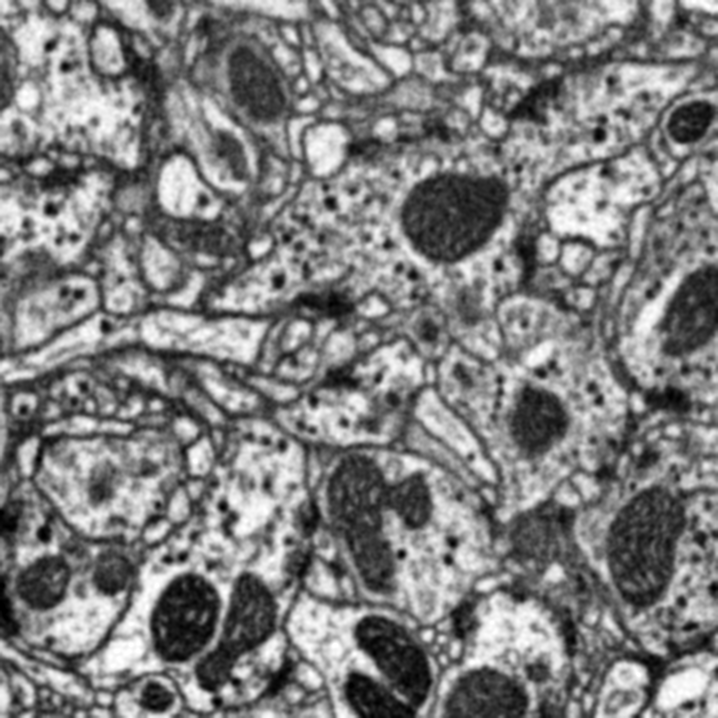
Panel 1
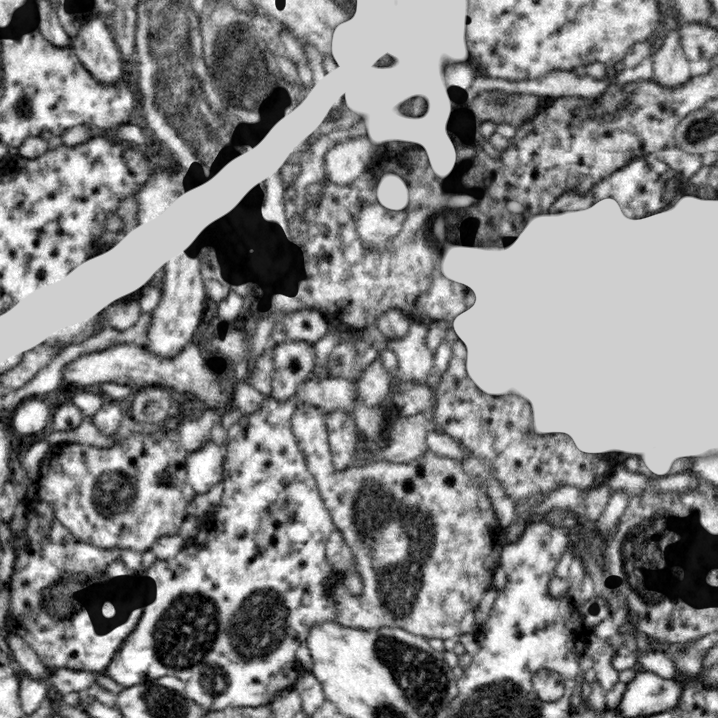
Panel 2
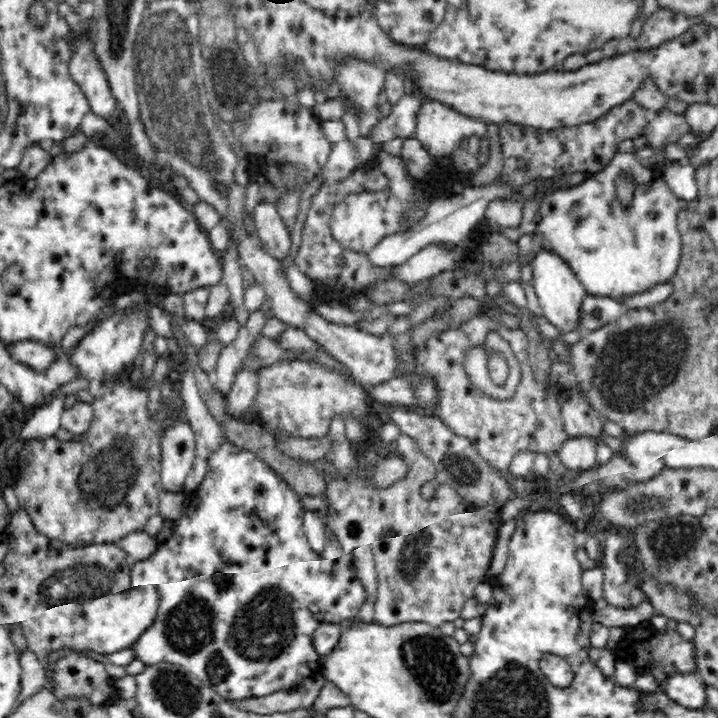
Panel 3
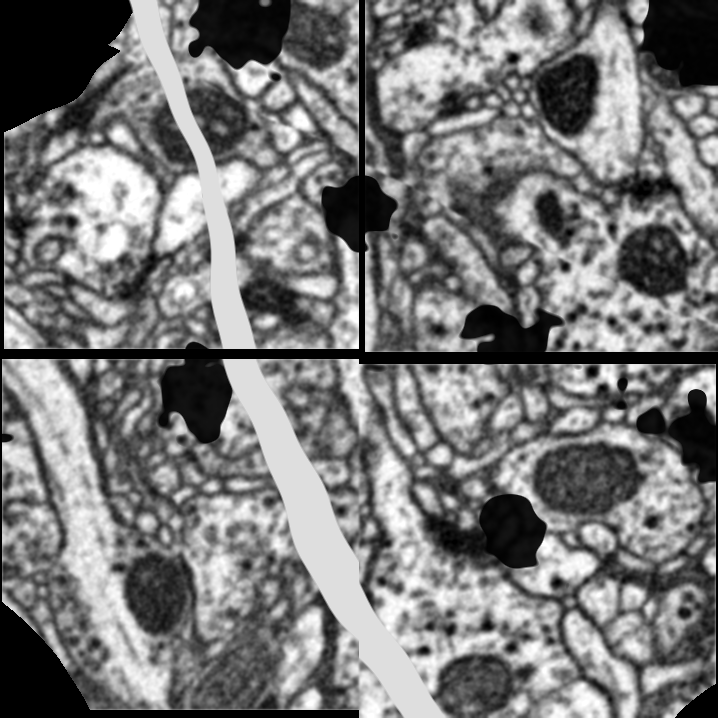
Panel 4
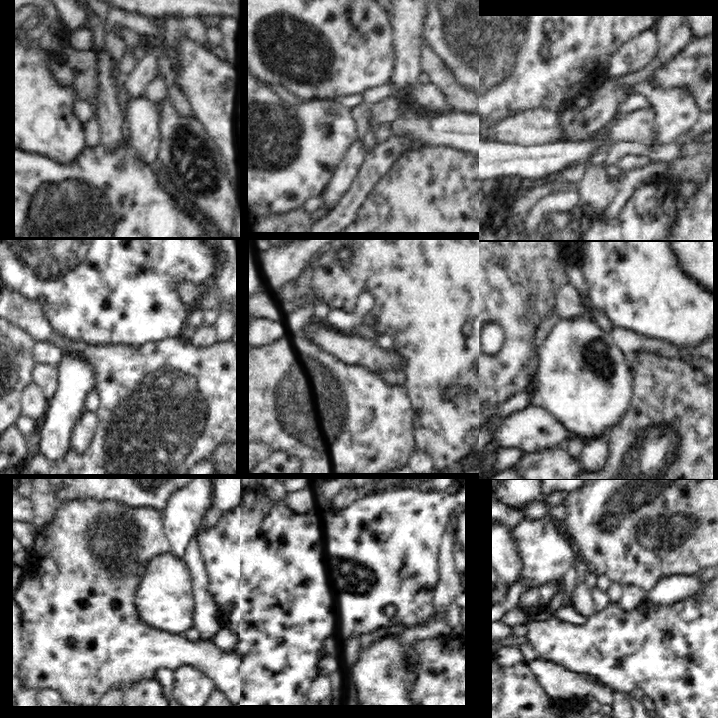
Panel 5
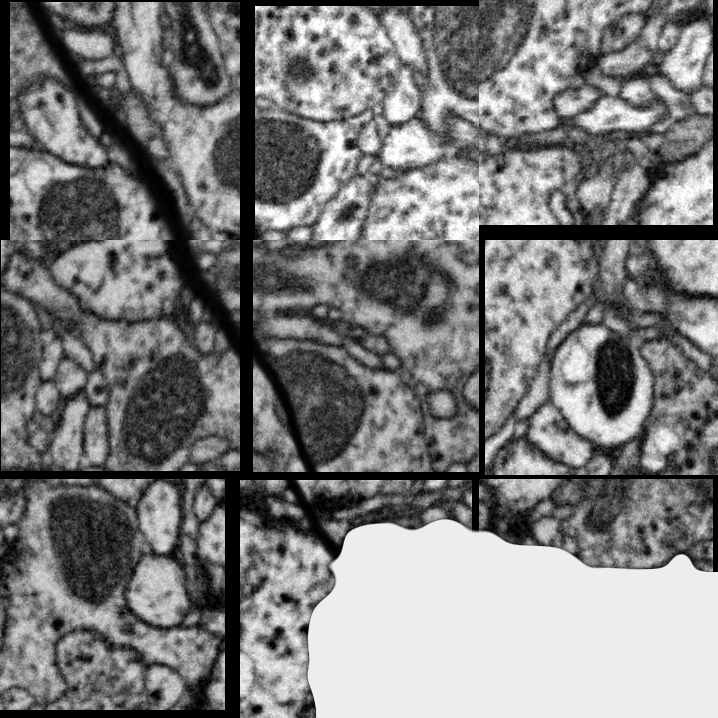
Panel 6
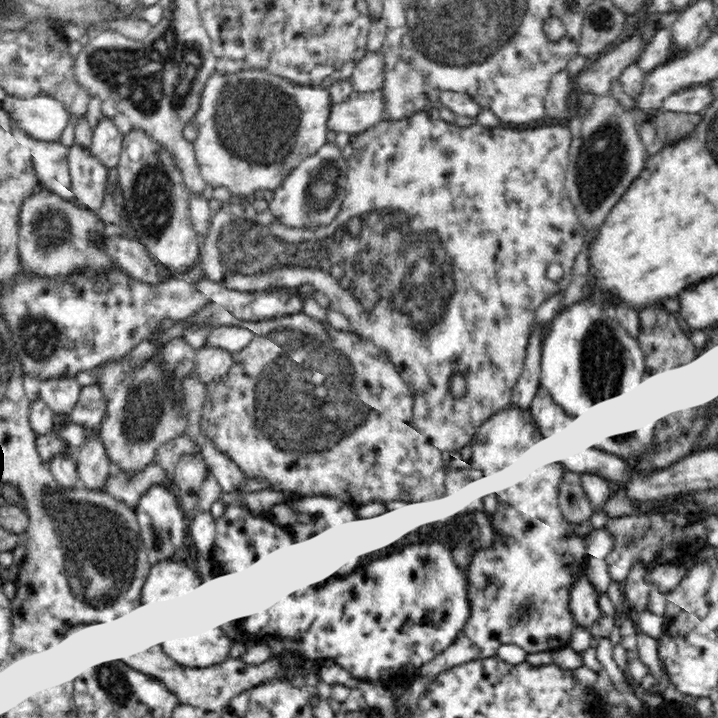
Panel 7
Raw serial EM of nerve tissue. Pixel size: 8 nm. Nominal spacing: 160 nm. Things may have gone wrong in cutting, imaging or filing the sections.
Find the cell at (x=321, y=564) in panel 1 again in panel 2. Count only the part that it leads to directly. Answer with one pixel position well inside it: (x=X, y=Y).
(x=429, y=545)

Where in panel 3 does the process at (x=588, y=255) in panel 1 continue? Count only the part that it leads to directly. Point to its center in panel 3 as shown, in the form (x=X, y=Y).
(x=561, y=295)

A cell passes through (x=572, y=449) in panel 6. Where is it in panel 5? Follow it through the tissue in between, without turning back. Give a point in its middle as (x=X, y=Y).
(x=532, y=430)

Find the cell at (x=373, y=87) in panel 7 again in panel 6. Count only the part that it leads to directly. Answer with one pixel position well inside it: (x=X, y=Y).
(x=402, y=104)

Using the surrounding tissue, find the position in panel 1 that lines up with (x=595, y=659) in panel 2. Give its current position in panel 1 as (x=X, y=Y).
(x=589, y=651)

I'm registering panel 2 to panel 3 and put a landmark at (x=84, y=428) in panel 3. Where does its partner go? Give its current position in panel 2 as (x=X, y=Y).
(x=107, y=435)

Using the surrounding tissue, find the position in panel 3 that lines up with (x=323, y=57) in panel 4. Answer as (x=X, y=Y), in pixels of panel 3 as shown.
(x=618, y=506)

